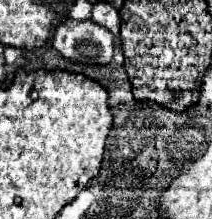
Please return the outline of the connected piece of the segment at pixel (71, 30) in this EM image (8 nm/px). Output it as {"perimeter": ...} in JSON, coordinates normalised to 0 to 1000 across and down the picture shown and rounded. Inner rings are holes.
{"perimeter":[[[325,87],[316,105],[278,105],[269,142],[250,160],[250,215],[278,233],[288,260],[307,260],[316,279],[363,279],[363,288],[429,288],[429,269],[410,279],[373,233],[363,205],[382,187],[439,187],[467,215],[467,260],[486,279],[486,297],[514,297],[533,269],[533,224],[542,224],[542,169],[476,114],[439,105],[429,87],[410,96],[354,96]]]}

